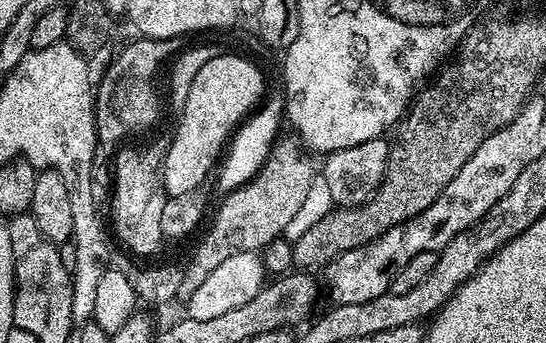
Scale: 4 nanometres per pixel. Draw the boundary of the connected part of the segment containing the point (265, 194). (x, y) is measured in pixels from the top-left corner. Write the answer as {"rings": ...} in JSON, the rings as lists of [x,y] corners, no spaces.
{"rings":[[[279,136],[271,147],[270,157],[260,167],[254,178],[246,184],[227,192],[206,235],[197,245],[188,263],[183,266],[183,277],[176,299],[190,301],[197,290],[224,263],[229,256],[265,250],[305,208],[307,195],[316,179],[315,158],[293,136]]]}

